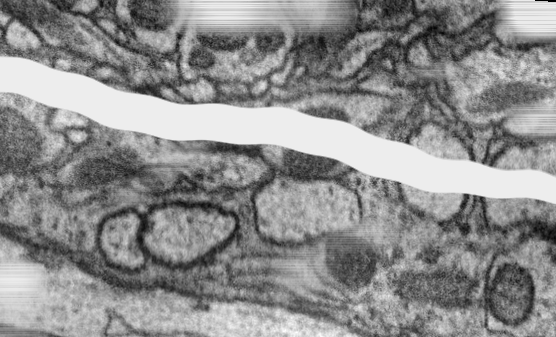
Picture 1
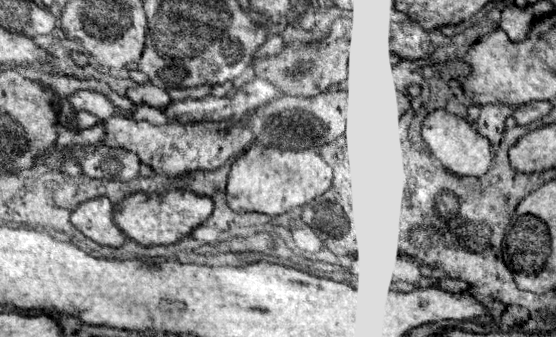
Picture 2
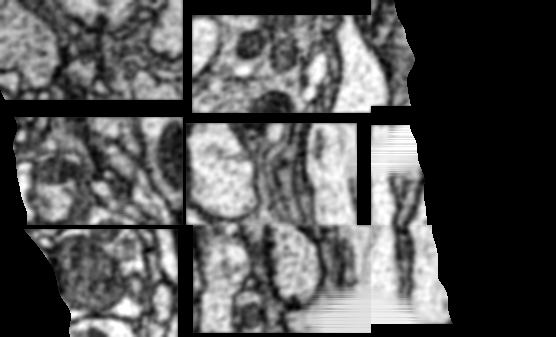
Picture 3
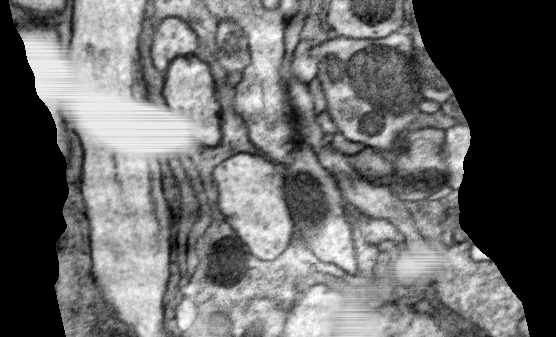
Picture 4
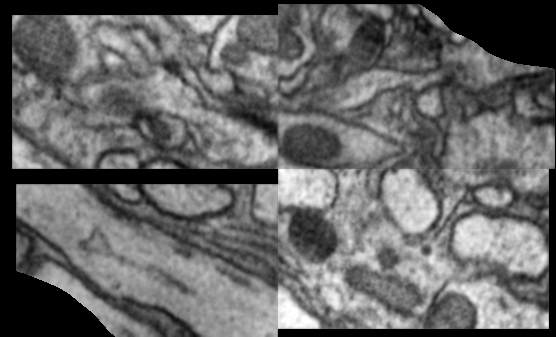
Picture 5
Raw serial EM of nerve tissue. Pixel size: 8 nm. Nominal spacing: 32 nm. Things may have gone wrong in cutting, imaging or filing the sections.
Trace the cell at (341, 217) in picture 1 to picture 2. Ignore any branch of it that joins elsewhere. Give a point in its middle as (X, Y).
(269, 180)

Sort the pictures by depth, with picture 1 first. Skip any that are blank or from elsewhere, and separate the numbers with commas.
1, 5, 4, 3, 2

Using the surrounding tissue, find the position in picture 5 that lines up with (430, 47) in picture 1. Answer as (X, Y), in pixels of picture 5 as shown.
(443, 97)

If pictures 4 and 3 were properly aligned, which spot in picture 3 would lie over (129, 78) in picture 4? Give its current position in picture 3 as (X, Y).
(356, 288)

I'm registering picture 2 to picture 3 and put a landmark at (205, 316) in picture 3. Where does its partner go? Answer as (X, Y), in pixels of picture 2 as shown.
(124, 122)

